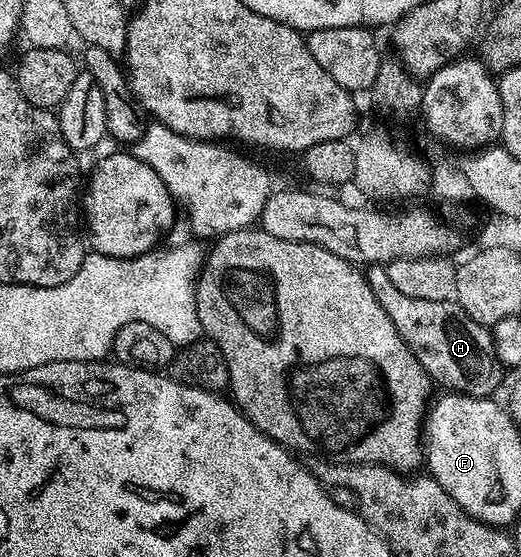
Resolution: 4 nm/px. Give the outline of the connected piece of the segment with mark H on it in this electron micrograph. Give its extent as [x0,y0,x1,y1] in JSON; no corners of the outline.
[366,264,505,398]

